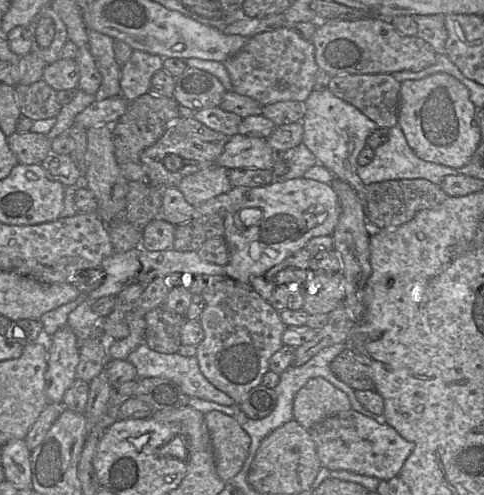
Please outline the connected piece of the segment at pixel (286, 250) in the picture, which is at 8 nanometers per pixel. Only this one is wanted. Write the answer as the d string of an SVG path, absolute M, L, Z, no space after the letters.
M294 178L287 181L273 181L271 184L248 189L242 202L224 217L224 239L229 248L229 262L225 275L249 283L253 277L264 276L273 266L283 262L294 252L305 248L314 237L331 235L335 230L341 206L331 184L307 178Z

